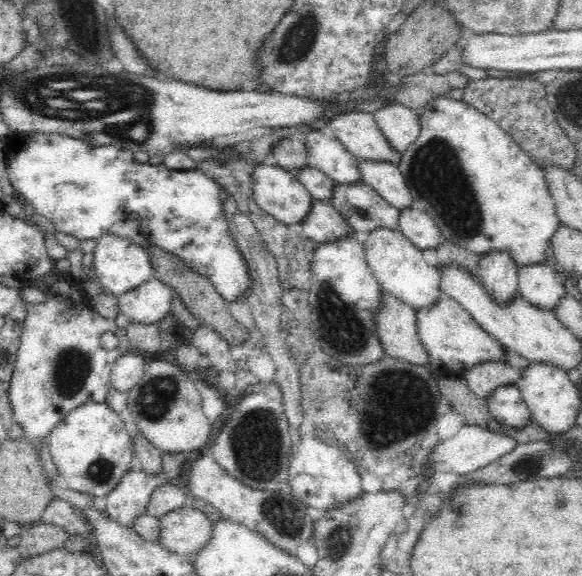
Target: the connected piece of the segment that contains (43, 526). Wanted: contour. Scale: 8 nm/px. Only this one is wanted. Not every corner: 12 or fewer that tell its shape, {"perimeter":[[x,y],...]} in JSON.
{"perimeter":[[38,521],[17,548],[25,559],[64,548],[70,535]]}

